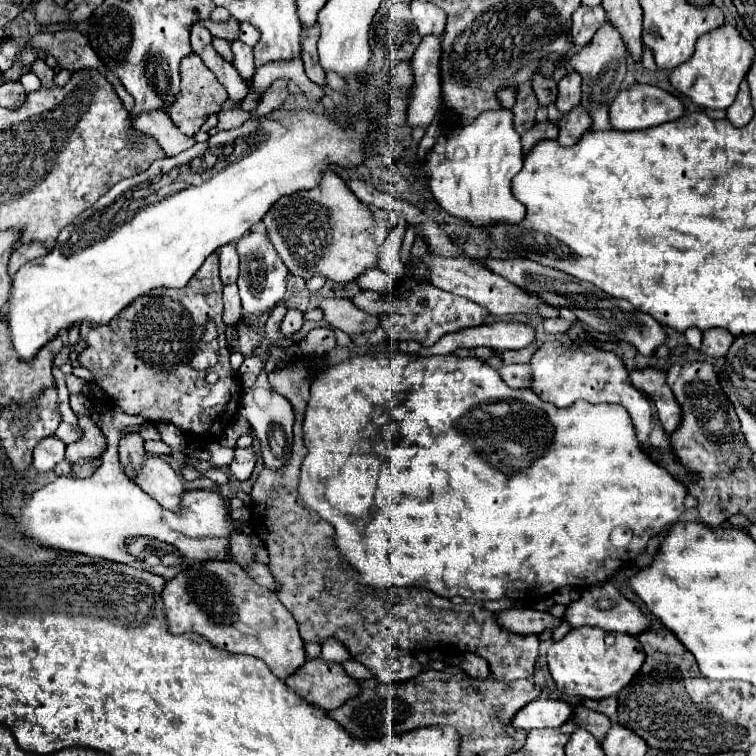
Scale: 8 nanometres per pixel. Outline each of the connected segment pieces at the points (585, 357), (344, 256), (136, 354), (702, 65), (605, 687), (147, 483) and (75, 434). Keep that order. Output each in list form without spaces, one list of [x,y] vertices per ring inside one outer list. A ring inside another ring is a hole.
[[[558,340],[542,342],[528,362],[532,368],[532,384],[530,384],[532,392],[540,400],[550,402],[556,408],[568,408],[576,400],[610,402],[610,404],[624,406],[632,416],[640,444],[648,452],[662,448],[664,454],[654,452],[654,458],[672,476],[676,476],[678,480],[684,480],[684,476],[680,476],[680,468],[676,468],[676,460],[672,460],[672,454],[668,448],[668,434],[660,428],[656,408],[654,408],[654,424],[652,424],[652,406],[640,390],[636,390],[636,388],[632,388],[632,384],[628,384],[628,370],[624,366],[624,362],[614,352],[606,352],[606,350],[598,350],[598,348],[588,348],[588,350],[590,352],[584,352],[584,348],[580,348],[580,346],[568,346],[566,342],[558,342]]]
[[[332,170],[324,172],[320,186],[316,186],[314,190],[296,192],[276,202],[264,216],[264,224],[268,230],[268,238],[272,240],[274,248],[278,250],[280,258],[284,260],[292,276],[310,280],[314,274],[322,274],[326,280],[348,284],[352,280],[358,280],[366,270],[380,266],[380,248],[374,242],[376,218],[372,210],[366,204],[362,204],[346,186],[346,182]]]
[[[214,252],[184,288],[166,288],[160,294],[138,296],[110,324],[82,324],[80,338],[88,342],[88,348],[78,354],[78,362],[94,374],[94,384],[102,388],[108,400],[126,414],[140,414],[156,424],[170,422],[184,432],[210,430],[212,436],[220,436],[234,422],[242,392],[236,374],[230,370],[224,330],[222,284],[218,278],[218,254]],[[208,320],[216,322],[218,340],[224,342],[218,364],[212,368],[220,376],[216,384],[206,382],[208,372],[198,372],[190,366]]]
[[[724,24],[716,30],[706,32],[696,40],[694,56],[672,70],[670,84],[702,108],[726,110],[734,102],[738,86],[744,80],[748,68],[752,66],[752,60],[754,60],[754,46],[734,26]]]
[[[574,628],[560,642],[554,642],[548,650],[548,666],[550,674],[560,692],[568,696],[580,698],[608,698],[618,694],[642,668],[644,664],[644,648],[634,636],[610,634],[598,628]],[[610,636],[610,644],[606,638]]]
[[[146,456],[142,466],[130,478],[148,496],[152,496],[160,506],[168,510],[178,510],[180,494],[184,492],[182,480],[172,470],[172,466],[160,456]]]
[[[62,422],[62,426],[58,428],[58,432],[54,432],[58,438],[62,438],[64,442],[78,442],[82,438],[82,430],[78,424],[66,424]]]

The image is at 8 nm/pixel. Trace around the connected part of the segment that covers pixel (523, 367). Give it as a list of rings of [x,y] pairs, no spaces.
[[[514,364],[514,366],[502,366],[502,370],[498,370],[498,374],[504,378],[504,382],[510,388],[528,388],[530,384],[530,372],[528,372],[528,364]]]

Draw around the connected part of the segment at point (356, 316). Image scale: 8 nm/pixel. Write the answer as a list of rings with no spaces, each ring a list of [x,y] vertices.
[[[328,298],[328,300],[320,302],[320,308],[324,310],[324,320],[332,328],[338,328],[350,336],[372,332],[380,324],[378,316],[370,316],[368,312],[356,308],[356,304],[352,300]]]

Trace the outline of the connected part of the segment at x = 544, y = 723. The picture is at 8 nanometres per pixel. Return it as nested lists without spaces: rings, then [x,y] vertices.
[[[532,700],[514,718],[514,728],[560,728],[574,716],[574,706],[564,700]]]

